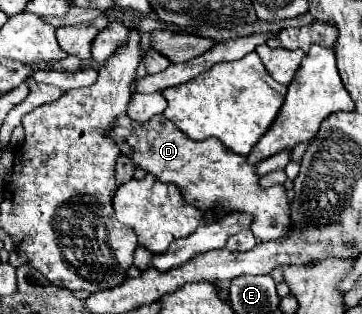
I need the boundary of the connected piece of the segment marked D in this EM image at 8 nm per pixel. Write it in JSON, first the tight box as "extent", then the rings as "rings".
{"extent":[107,115,289,241],"rings":[[[127,115],[117,117],[113,129],[107,133],[121,149],[123,155],[129,157],[129,161],[143,169],[145,173],[155,175],[163,183],[173,183],[179,187],[183,199],[191,205],[195,205],[201,211],[215,209],[215,203],[221,203],[227,211],[247,211],[253,215],[251,231],[259,241],[275,241],[275,237],[283,237],[283,233],[289,231],[289,203],[285,195],[285,187],[275,185],[269,189],[259,189],[257,181],[259,177],[255,175],[255,167],[247,163],[243,155],[231,153],[219,139],[205,139],[205,141],[193,141],[185,133],[181,133],[165,115],[155,115],[147,123],[137,123],[131,121]]]}

